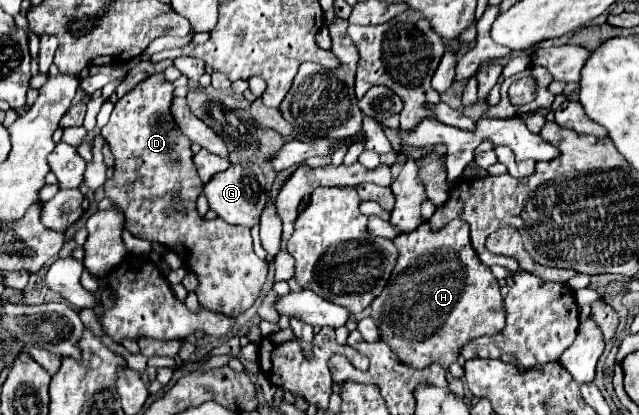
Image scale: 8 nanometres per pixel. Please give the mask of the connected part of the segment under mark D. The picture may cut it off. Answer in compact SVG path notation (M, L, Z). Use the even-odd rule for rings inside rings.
M155 74L145 82L137 84L127 96L123 96L111 116L109 122L101 128L101 136L111 146L115 166L113 176L105 182L105 196L125 212L125 228L137 236L151 242L159 242L169 250L175 250L183 264L197 274L199 286L195 290L199 304L207 310L221 312L227 316L239 316L253 306L259 298L259 292L267 280L267 260L261 260L253 252L251 230L240 225L230 225L217 217L205 220L195 210L195 200L203 192L203 182L193 164L191 140L185 138L177 124L171 118L169 106L173 100L173 86L163 78L163 74Z

